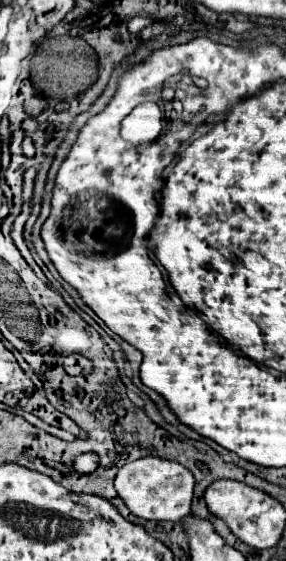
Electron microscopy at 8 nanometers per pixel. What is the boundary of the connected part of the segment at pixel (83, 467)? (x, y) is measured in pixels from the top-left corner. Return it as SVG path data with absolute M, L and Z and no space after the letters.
M94 452L80 454L80 456L74 458L72 466L78 474L92 474L98 468L98 454L94 454Z

